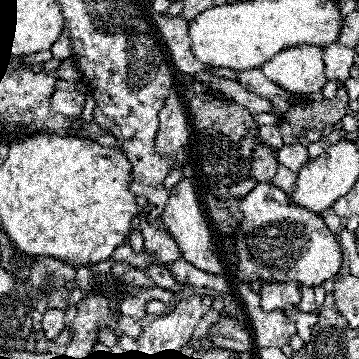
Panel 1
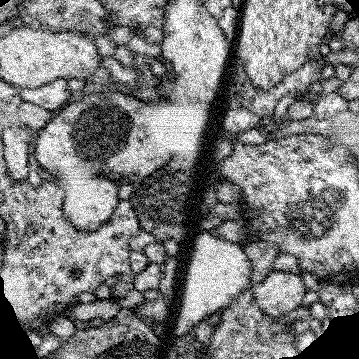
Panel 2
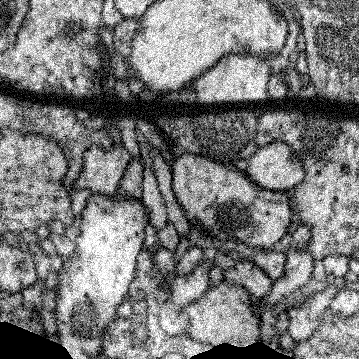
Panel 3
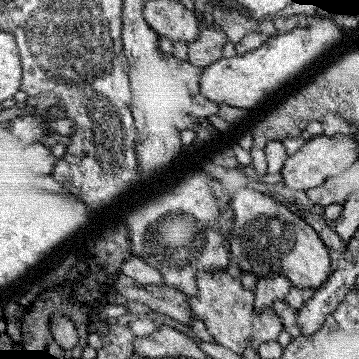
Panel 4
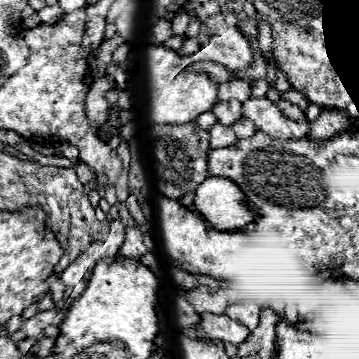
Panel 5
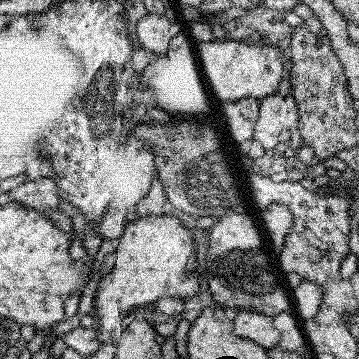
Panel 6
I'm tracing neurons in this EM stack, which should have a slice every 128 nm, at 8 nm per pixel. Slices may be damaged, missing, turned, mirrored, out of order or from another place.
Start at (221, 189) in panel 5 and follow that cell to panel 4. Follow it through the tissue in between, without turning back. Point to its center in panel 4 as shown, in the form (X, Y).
(323, 158)

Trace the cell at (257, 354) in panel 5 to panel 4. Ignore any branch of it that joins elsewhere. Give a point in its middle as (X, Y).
(356, 211)

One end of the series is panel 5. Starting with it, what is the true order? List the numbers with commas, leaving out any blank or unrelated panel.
5, 3, 2, 6, 1, 4

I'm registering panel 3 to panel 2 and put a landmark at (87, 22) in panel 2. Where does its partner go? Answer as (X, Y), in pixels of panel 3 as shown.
(178, 307)

